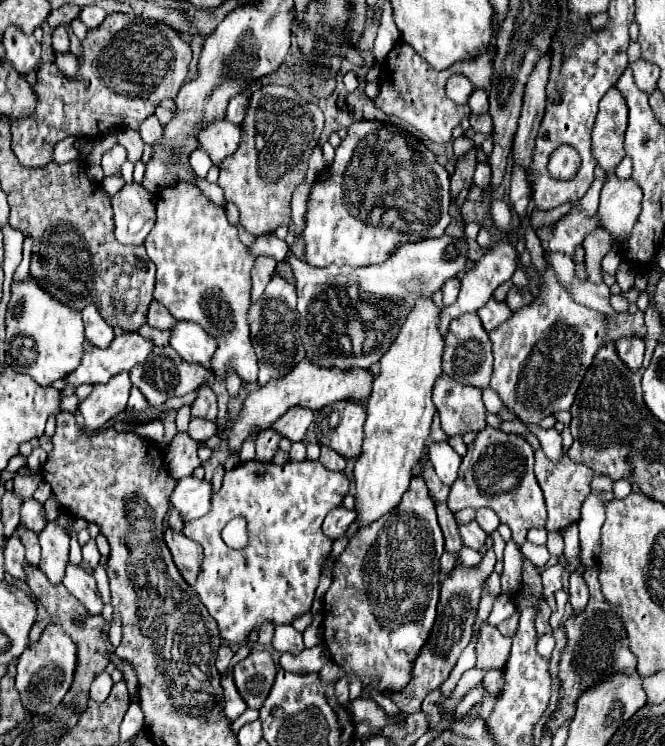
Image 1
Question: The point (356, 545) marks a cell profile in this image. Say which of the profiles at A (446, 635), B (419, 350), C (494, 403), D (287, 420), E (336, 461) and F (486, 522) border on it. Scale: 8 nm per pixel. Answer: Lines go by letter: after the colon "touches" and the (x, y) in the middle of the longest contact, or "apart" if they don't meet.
A: touches (421, 646)
B: touches (392, 509)
C: apart
D: apart
E: apart
F: apart

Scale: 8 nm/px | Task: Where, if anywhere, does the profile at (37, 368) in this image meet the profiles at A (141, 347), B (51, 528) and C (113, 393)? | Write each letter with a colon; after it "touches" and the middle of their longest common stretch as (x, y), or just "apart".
A: touches (79, 362)
B: apart
C: apart

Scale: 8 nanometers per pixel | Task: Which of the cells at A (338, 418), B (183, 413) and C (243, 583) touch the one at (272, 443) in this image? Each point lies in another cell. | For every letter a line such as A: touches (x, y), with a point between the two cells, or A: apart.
A: apart
B: apart
C: touches (262, 461)

